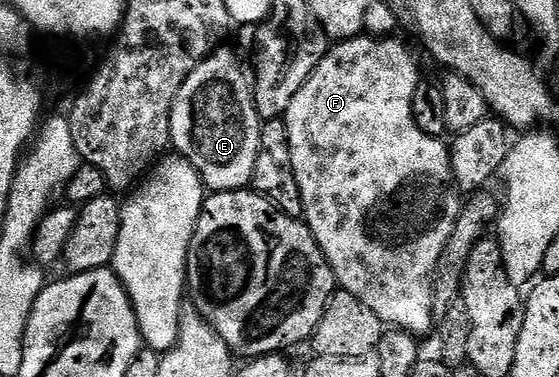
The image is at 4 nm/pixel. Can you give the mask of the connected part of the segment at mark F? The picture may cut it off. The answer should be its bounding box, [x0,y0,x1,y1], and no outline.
[285,34,464,338]

